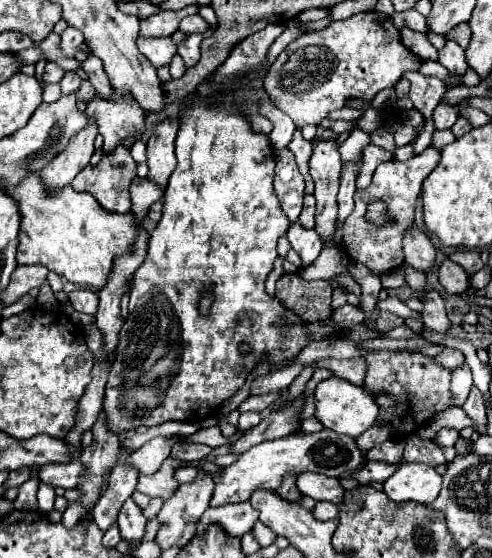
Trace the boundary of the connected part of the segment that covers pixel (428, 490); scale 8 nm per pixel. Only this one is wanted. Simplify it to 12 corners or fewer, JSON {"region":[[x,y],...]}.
{"region":[[403,462],[383,482],[395,502],[431,504],[441,490],[433,466]]}

